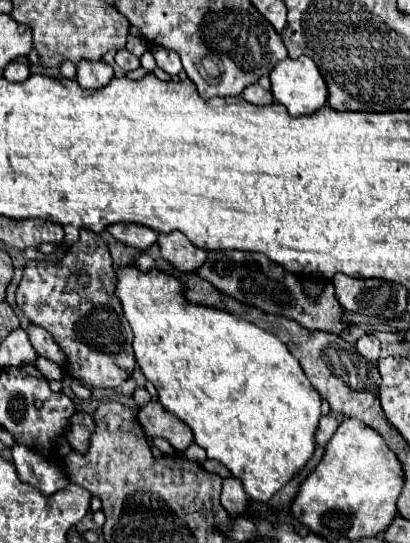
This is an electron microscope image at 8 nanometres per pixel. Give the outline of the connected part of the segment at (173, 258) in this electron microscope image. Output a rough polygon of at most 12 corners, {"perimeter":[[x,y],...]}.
{"perimeter":[[180,231],[160,233],[160,255],[176,269],[196,271],[206,251]]}

